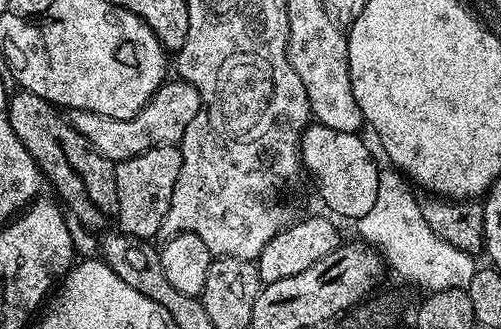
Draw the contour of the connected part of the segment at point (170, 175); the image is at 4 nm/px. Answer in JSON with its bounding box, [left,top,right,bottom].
[114,145,182,239]

